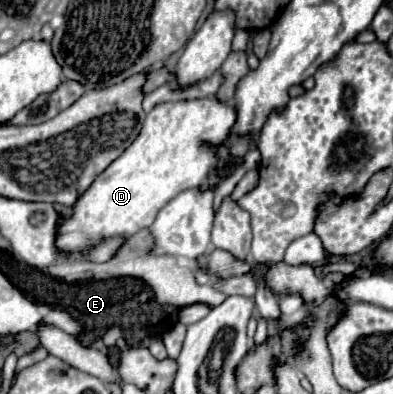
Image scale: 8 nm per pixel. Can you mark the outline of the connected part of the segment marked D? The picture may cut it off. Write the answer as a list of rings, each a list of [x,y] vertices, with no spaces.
[[[212,96],[158,104],[148,112],[136,140],[76,198],[72,214],[58,216],[54,238],[58,254],[66,258],[86,256],[108,238],[132,236],[148,228],[154,222],[154,214],[170,198],[200,186],[212,166],[216,166],[210,146],[218,146],[230,136],[234,118],[236,110]]]

